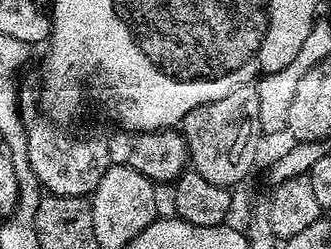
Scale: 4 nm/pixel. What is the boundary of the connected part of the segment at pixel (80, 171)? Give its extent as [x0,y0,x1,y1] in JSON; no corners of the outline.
[21,97,188,196]

